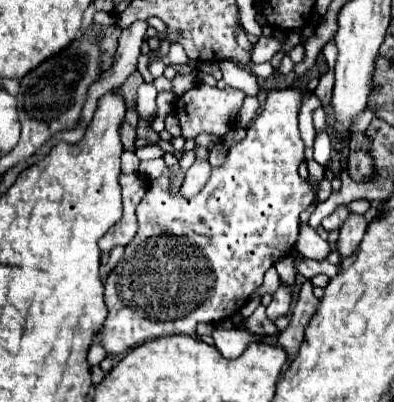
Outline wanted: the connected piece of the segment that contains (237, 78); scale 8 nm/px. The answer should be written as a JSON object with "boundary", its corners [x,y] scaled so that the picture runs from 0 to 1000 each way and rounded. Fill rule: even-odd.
{"boundary":[[[586,149],[556,154],[556,169],[563,179],[563,194],[571,206],[591,219],[614,221],[624,236],[655,236],[660,211],[655,192],[637,179],[602,167]],[[624,211],[624,216],[619,216]]]}

